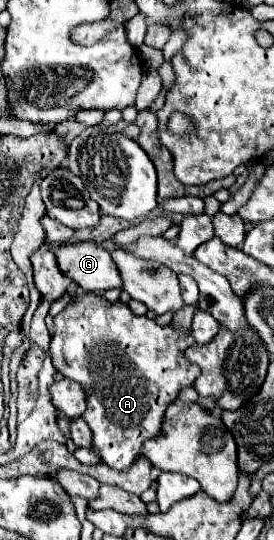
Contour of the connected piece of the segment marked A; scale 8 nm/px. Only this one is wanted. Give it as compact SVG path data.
M78 294L66 308L54 318L54 336L50 342L50 358L54 368L74 380L86 390L88 408L82 414L94 434L94 448L100 450L102 462L110 468L126 470L142 454L142 444L160 432L162 416L166 406L176 400L178 392L200 376L200 368L186 360L184 352L192 346L192 334L172 328L170 324L160 326L148 316L136 316L128 304L108 302L96 294Z

